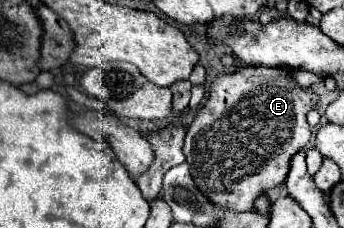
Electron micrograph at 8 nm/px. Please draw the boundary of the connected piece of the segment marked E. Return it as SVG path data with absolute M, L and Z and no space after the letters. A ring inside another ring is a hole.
M238 67L234 73L222 73L218 77L212 79L210 91L208 91L208 101L198 109L194 121L190 123L186 137L184 137L184 155L186 155L186 163L190 165L192 177L196 181L196 185L202 189L202 193L206 193L206 197L210 197L210 201L214 201L216 205L230 205L230 209L240 209L240 211L250 211L254 209L254 201L256 197L264 195L268 189L280 185L286 181L288 171L290 171L290 161L292 157L306 147L306 143L310 141L310 127L306 121L308 111L312 111L316 107L316 103L320 103L320 97L316 93L312 93L308 87L300 87L294 79L292 79L292 71L290 69L280 69L280 67Z

